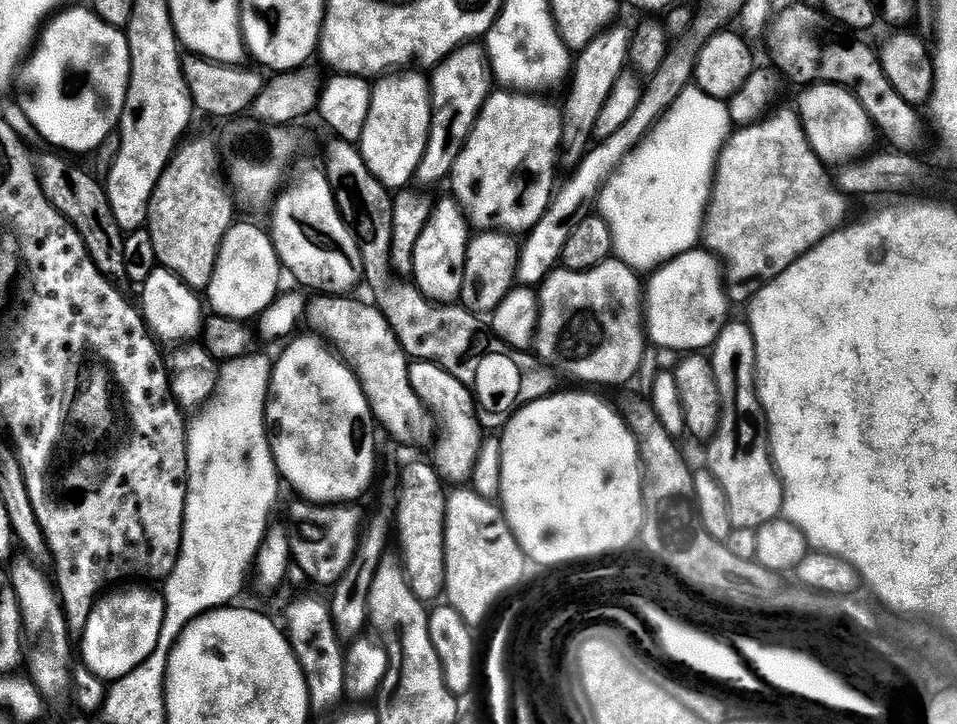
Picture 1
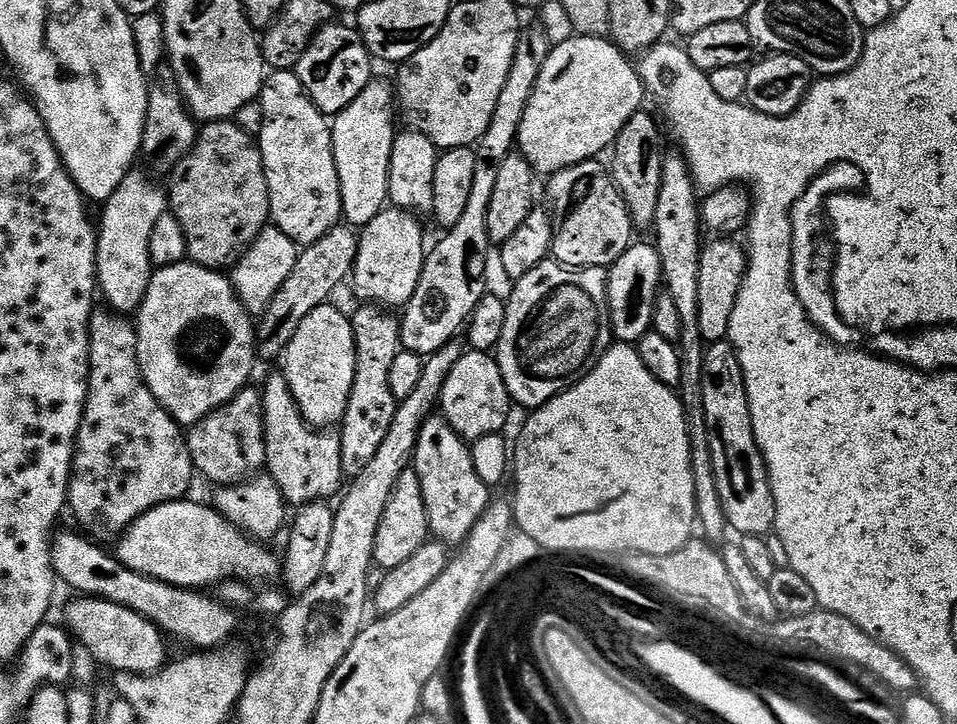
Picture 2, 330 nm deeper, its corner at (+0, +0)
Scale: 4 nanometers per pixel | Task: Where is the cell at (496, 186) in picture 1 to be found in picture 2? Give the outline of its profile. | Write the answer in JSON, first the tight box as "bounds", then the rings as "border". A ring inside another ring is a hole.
{"bounds":[516,34,646,174],"border":[[[575,34],[566,42],[555,45],[555,47],[549,51],[546,62],[538,74],[536,85],[530,94],[528,105],[522,114],[520,132],[516,135],[519,155],[523,156],[526,163],[532,168],[533,173],[540,174],[540,172],[545,172],[545,174],[551,174],[553,172],[561,172],[563,168],[569,168],[575,164],[581,164],[584,160],[599,157],[601,155],[599,152],[605,151],[604,153],[607,153],[610,146],[615,145],[622,126],[624,126],[636,112],[641,111],[643,104],[640,103],[644,100],[646,85],[644,81],[641,80],[639,71],[634,67],[634,64],[628,61],[631,59],[629,59],[621,49],[617,48],[611,39],[605,38],[605,40],[603,40],[602,37],[603,35],[600,34],[595,36]]]}

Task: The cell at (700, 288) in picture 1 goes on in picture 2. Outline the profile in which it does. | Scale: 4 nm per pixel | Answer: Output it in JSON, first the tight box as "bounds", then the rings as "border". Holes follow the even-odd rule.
{"bounds":[608,243,662,345],"border":[[[633,243],[632,247],[618,258],[608,272],[608,313],[612,319],[612,335],[621,344],[635,345],[652,328],[652,315],[656,309],[656,297],[662,288],[660,258],[651,243]]]}

